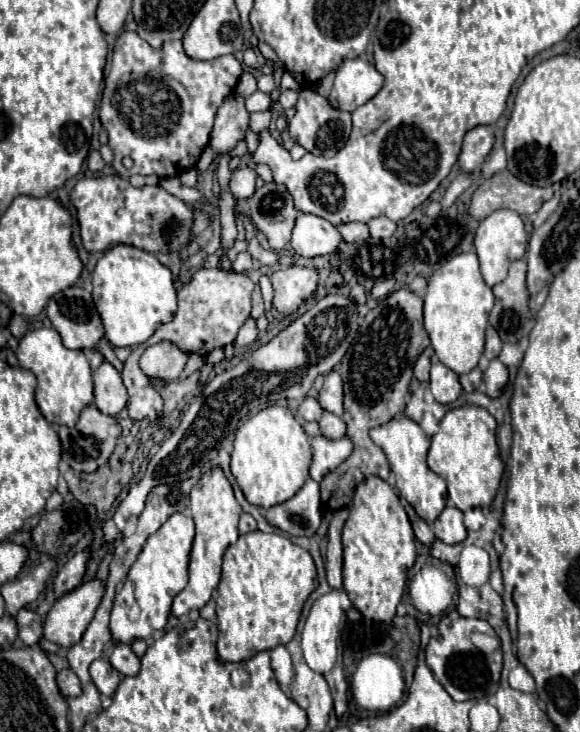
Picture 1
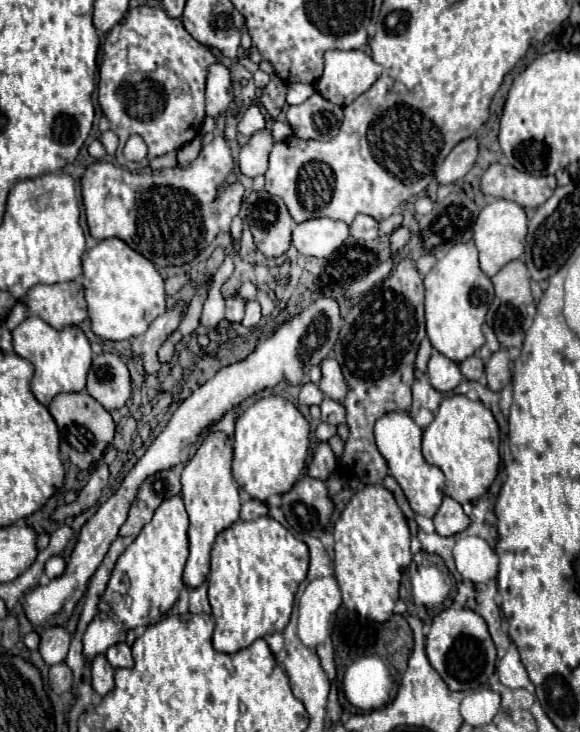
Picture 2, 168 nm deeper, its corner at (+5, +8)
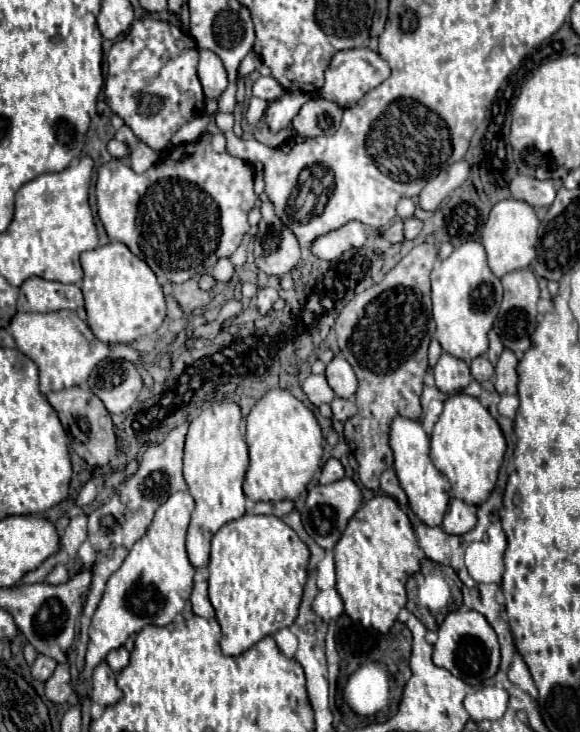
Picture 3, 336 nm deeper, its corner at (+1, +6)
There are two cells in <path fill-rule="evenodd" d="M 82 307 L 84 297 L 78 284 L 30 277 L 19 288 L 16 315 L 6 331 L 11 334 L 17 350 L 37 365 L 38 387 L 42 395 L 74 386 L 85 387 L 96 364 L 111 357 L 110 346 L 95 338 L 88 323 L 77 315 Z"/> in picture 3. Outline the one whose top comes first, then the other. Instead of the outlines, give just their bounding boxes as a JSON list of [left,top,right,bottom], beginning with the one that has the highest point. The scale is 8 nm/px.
[[16,277,84,313],[6,311,110,395]]

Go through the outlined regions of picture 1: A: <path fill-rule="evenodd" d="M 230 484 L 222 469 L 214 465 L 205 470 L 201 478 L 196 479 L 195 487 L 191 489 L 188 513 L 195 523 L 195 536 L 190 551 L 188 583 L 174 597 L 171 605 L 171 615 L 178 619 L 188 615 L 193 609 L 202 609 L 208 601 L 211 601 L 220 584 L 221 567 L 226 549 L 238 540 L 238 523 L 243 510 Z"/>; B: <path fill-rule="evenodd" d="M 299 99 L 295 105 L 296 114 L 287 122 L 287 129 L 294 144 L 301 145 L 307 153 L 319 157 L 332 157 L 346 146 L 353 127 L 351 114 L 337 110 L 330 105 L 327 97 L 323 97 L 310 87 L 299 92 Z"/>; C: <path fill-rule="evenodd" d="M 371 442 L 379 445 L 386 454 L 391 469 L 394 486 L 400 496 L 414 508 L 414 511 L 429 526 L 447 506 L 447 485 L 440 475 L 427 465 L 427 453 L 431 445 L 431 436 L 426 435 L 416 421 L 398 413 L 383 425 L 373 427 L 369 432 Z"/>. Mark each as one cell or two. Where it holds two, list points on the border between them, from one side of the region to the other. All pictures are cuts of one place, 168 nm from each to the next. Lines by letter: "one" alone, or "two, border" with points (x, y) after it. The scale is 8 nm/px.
A: one
B: one
C: one

